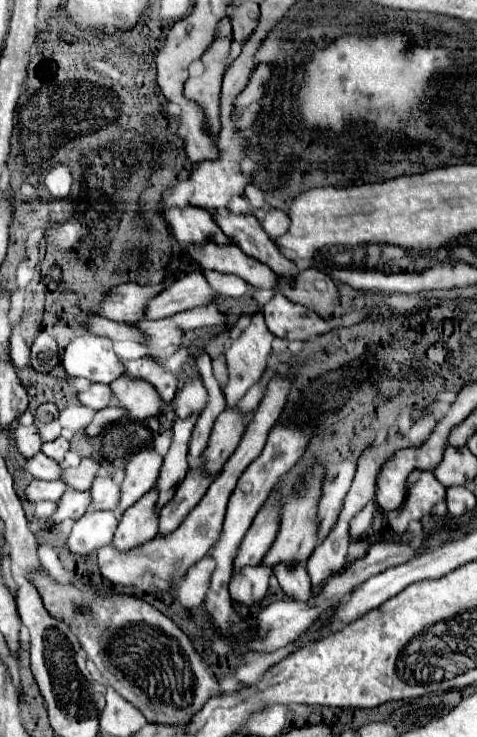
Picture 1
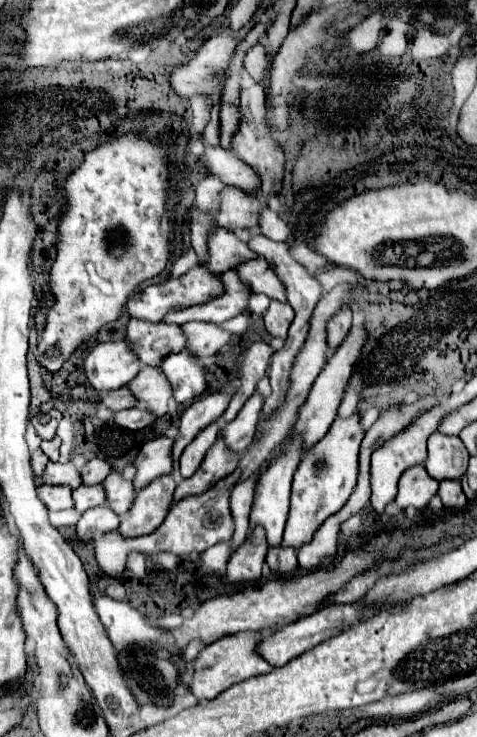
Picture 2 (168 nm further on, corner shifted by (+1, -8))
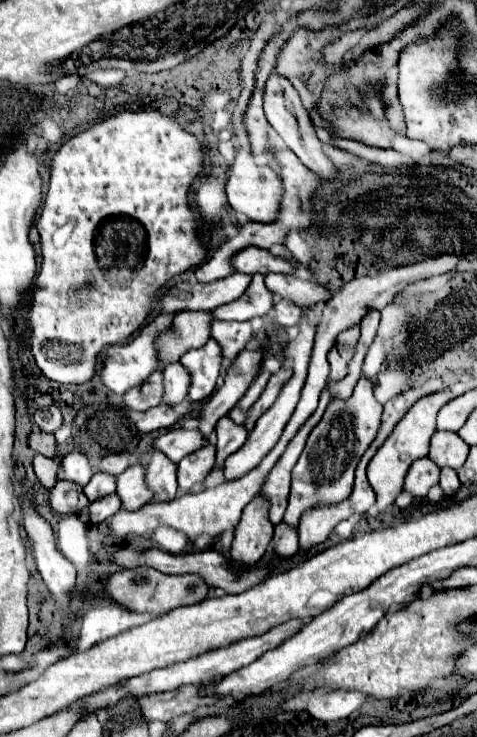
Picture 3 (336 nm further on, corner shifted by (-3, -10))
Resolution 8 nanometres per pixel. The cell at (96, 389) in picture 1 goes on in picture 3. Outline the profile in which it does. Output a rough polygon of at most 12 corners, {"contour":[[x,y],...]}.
{"contour":[[161,371],[123,395],[135,411],[161,403]]}

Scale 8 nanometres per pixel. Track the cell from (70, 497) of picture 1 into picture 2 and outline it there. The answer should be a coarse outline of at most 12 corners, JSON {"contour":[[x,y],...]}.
{"contour":[[79,485],[73,491],[75,509],[85,513],[105,503],[103,485]]}

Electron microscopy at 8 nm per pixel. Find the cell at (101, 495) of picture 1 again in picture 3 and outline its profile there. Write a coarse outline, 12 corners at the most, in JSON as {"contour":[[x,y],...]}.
{"contour":[[141,465],[117,475],[117,495],[127,511],[153,499]]}

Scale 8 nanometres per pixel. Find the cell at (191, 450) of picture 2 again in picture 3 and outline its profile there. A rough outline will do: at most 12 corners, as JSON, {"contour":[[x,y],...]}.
{"contour":[[215,445],[183,457],[177,481],[183,491],[201,483],[213,469]]}

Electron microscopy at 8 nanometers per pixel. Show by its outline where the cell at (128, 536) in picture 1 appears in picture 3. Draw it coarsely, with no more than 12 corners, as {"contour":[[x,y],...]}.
{"contour":[[155,455],[145,481],[153,499],[177,497],[177,465]]}

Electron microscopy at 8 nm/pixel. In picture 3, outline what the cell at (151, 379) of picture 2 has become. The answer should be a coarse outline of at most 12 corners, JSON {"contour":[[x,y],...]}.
{"contour":[[165,367],[163,403],[175,407],[187,395],[189,373]]}

